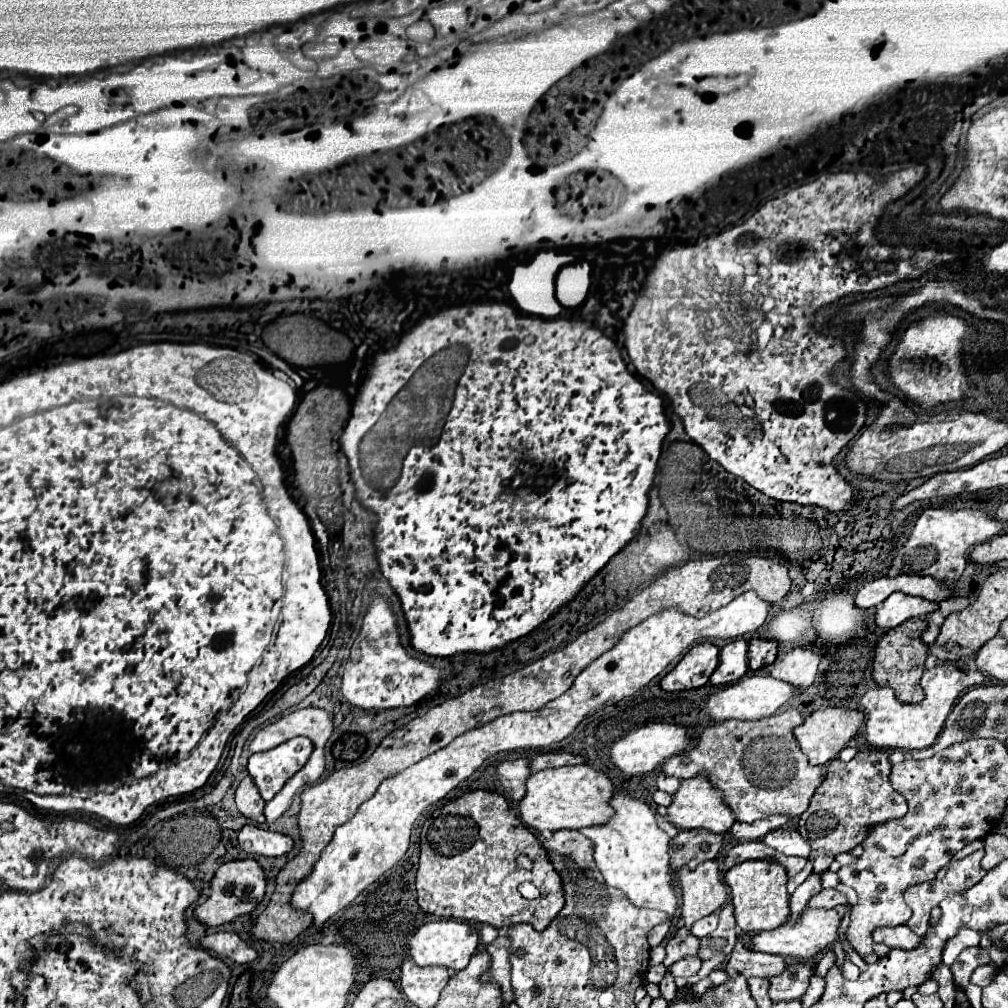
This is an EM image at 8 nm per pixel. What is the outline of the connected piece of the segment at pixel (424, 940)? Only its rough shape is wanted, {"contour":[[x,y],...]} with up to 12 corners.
{"contour":[[453,919],[429,921],[409,941],[419,967],[459,971],[479,933]]}

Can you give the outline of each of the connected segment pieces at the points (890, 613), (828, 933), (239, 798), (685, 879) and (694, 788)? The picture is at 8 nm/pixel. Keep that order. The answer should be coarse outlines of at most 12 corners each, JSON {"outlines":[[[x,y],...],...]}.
{"outlines":[[[893,593],[875,609],[875,625],[889,631],[925,619],[937,603]],[[835,909],[753,937],[753,949],[811,959],[839,939]],[[249,775],[235,791],[237,809],[265,823],[265,801]],[[719,865],[679,869],[681,919],[691,927],[727,901]],[[703,775],[681,779],[667,821],[725,833],[735,823]]]}

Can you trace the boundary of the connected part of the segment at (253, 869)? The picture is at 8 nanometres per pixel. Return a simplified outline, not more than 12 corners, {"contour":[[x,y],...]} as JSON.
{"contour":[[255,859],[227,861],[195,907],[209,927],[249,913],[265,895]]}

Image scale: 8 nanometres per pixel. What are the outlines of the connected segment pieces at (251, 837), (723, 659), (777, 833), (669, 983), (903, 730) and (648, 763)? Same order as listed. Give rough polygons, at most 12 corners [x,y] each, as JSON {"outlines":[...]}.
{"outlines":[[[245,825],[239,849],[249,855],[279,857],[293,847],[293,839]],[[737,639],[719,653],[713,685],[739,681],[749,671],[747,641]],[[779,827],[763,843],[785,853],[809,857],[809,843],[797,829]],[[671,969],[659,983],[663,999],[671,1001],[677,993]],[[953,663],[925,671],[925,699],[893,689],[861,699],[867,743],[877,751],[931,747],[967,687],[987,676]],[[649,723],[615,741],[623,775],[645,775],[683,751],[687,729]]]}

